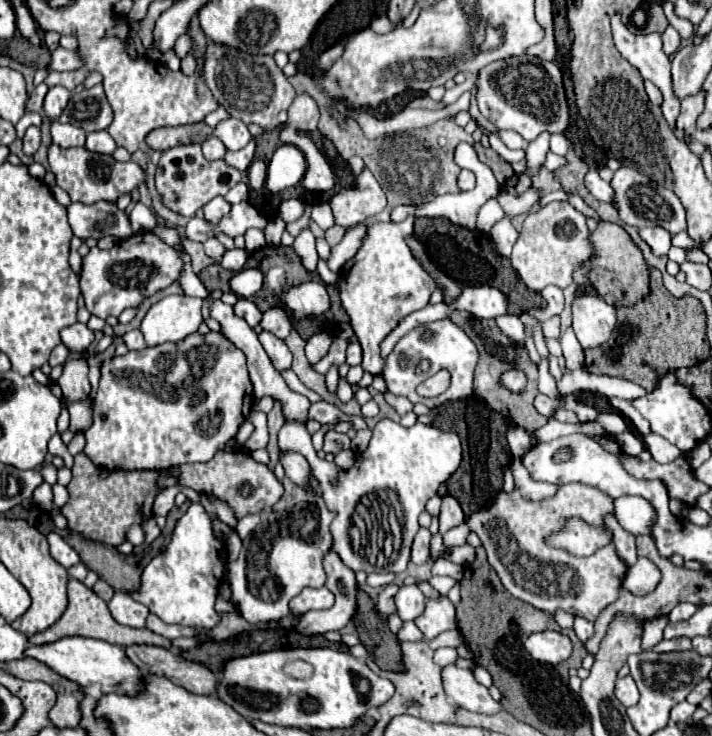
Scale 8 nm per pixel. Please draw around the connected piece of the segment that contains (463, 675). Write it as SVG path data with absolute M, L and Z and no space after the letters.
M448 665L444 667L442 675L446 695L456 707L482 715L496 715L498 711L502 711L502 705L490 697L488 689L480 685L468 669Z

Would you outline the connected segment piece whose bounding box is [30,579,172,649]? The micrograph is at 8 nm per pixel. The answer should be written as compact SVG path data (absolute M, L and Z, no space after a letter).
M70 579L68 583L68 609L64 611L64 615L60 617L60 621L56 621L52 627L48 627L42 633L36 633L34 637L30 637L30 645L46 645L46 643L54 643L62 637L72 637L72 635L80 635L80 637L92 637L92 639L104 639L108 643L116 643L120 647L130 647L130 645L160 645L166 649L172 649L172 641L168 641L166 637L154 635L148 629L134 629L134 627L126 627L126 625L118 625L114 621L114 617L110 615L110 609L106 605L104 599L100 599L92 589L88 589L84 583Z

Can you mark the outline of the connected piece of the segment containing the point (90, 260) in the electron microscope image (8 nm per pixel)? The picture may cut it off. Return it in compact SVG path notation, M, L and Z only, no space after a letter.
M139 233L121 240L111 249L90 249L84 257L80 275L80 289L86 301L86 309L100 319L108 315L118 317L128 307L138 307L146 297L172 285L182 273L184 261L178 249L158 239L154 233Z

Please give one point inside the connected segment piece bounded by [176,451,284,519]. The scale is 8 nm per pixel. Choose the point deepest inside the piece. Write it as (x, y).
(248, 486)

